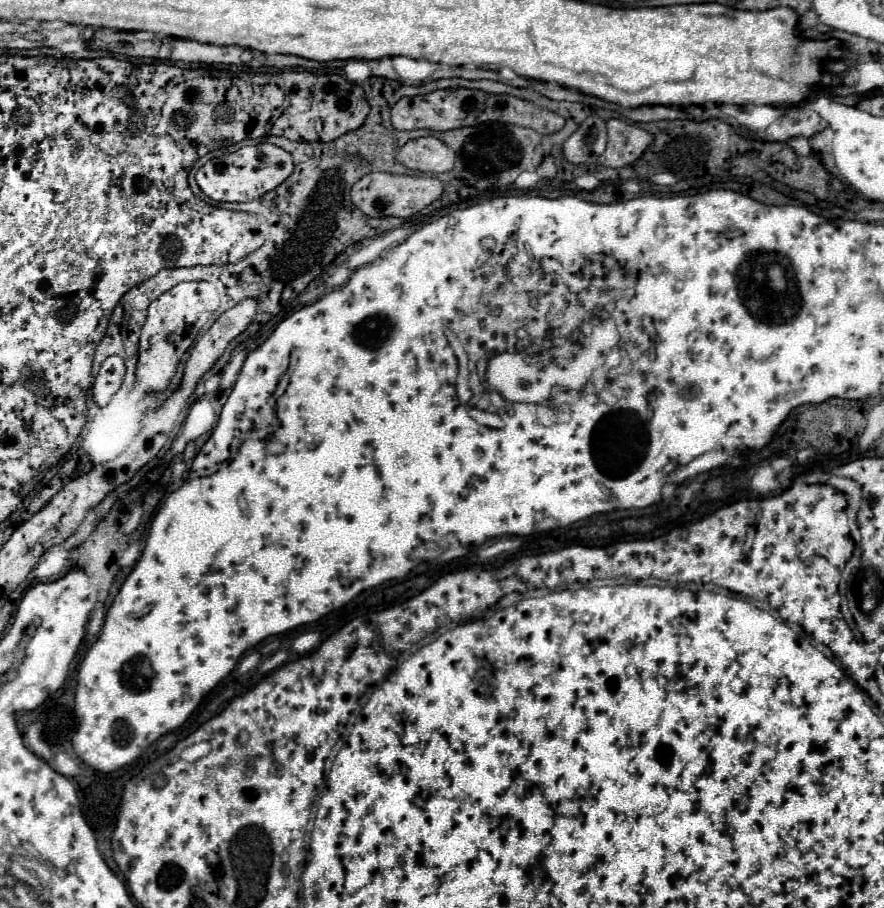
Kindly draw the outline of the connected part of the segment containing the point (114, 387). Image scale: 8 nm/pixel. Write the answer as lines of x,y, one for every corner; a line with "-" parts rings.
109,356
93,382
93,398
97,406
107,406
111,396
121,388
121,382
125,378
125,364
121,356

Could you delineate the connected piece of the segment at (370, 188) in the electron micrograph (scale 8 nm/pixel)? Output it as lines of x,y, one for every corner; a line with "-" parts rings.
373,172
363,176
351,189
351,202
367,216
401,216
409,218
423,210
425,206
439,200
443,194
443,184
429,176
395,176
387,172

